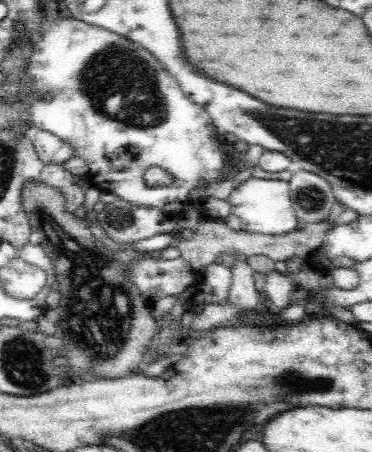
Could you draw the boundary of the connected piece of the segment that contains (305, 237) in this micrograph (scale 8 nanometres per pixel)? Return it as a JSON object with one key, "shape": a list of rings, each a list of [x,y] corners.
{"shape":[[[201,213],[198,220],[198,230],[190,240],[176,240],[174,247],[179,250],[179,254],[191,266],[199,272],[201,268],[209,266],[216,262],[221,254],[227,254],[233,257],[233,254],[242,254],[242,256],[264,254],[271,260],[287,260],[293,254],[298,254],[301,260],[307,260],[308,256],[318,248],[325,236],[327,221],[319,224],[307,224],[299,231],[293,230],[282,235],[266,235],[259,233],[245,232],[240,228],[235,228],[221,220],[215,220],[210,217],[203,218]]]}

